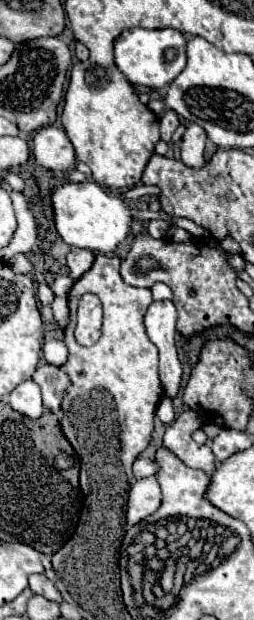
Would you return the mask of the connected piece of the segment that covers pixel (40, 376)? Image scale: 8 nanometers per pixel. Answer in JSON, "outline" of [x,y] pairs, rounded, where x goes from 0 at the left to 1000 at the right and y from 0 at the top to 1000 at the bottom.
{"outline":[[[157,587],[142,594],[126,613],[165,629],[173,655],[197,658],[197,661],[228,661],[236,658],[236,645],[252,642],[252,632],[268,626],[268,606],[236,594],[220,594],[205,587]]]}

